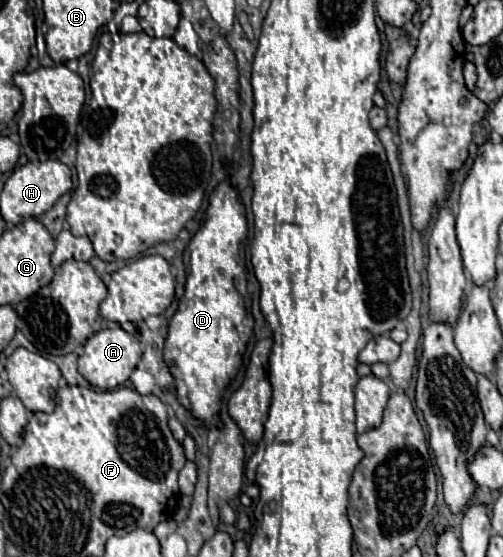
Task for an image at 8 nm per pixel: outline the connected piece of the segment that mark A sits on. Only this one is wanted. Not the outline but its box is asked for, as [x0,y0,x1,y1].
[79,329,141,391]

